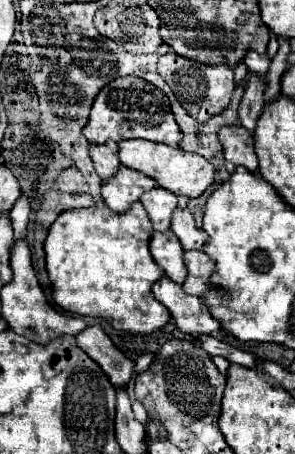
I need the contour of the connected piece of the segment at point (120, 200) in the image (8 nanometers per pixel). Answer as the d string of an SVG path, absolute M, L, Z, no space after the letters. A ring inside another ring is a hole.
M119 166L113 178L103 180L101 196L113 212L125 212L133 202L139 200L143 192L153 190L155 186L157 184L153 178L127 166Z

